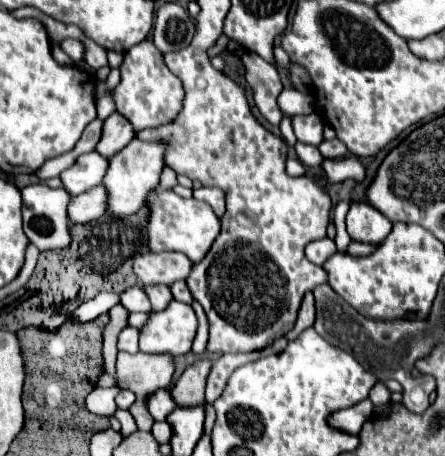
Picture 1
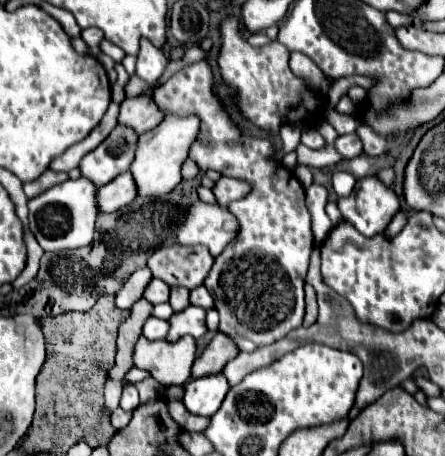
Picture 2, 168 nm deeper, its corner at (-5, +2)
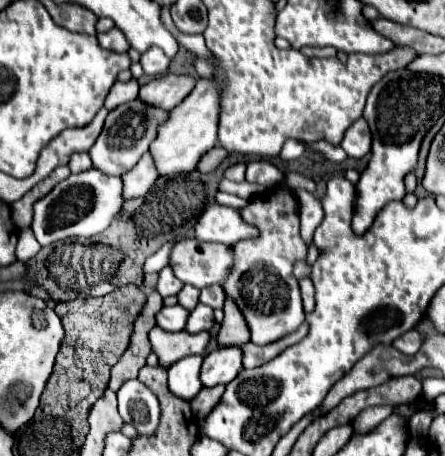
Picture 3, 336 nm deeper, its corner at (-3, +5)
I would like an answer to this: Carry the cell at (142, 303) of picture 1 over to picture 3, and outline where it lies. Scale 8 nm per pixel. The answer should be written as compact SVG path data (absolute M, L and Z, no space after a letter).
M164 267L164 269L160 271L160 279L158 279L156 289L158 289L158 293L160 293L162 297L176 295L182 287L184 287L184 283L178 281L178 277L176 277L174 271L172 271L172 267Z

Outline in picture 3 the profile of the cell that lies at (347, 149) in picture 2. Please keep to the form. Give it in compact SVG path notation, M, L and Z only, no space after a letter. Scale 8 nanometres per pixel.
M358 119L346 129L340 147L348 153L348 157L362 159L366 153L370 153L370 141L372 141L372 135L366 119Z

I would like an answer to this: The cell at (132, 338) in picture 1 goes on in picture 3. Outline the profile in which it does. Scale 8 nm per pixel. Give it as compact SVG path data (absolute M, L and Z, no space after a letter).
M174 305L174 307L164 307L156 319L158 319L158 325L166 331L182 331L186 327L186 319L188 319L188 311L186 307L182 305Z

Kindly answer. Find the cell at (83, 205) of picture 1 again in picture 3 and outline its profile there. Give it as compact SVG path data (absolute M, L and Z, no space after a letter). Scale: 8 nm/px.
M144 153L142 159L138 161L138 165L132 171L122 175L126 199L146 195L158 177L160 175L158 175L158 169L154 167L154 159L150 159L150 153Z

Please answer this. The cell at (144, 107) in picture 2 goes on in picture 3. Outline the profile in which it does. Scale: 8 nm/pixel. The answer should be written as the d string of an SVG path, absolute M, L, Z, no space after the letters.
M168 73L164 77L158 77L158 79L142 85L140 99L144 99L150 105L170 111L194 89L194 85L196 85L196 79L192 75Z

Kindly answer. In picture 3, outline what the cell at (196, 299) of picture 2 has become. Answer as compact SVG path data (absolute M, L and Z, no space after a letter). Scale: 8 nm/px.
M220 285L204 287L204 289L202 289L202 295L200 295L200 303L210 305L210 307L214 307L214 309L222 309L222 307L224 307L224 299L226 299L226 293L222 291Z

